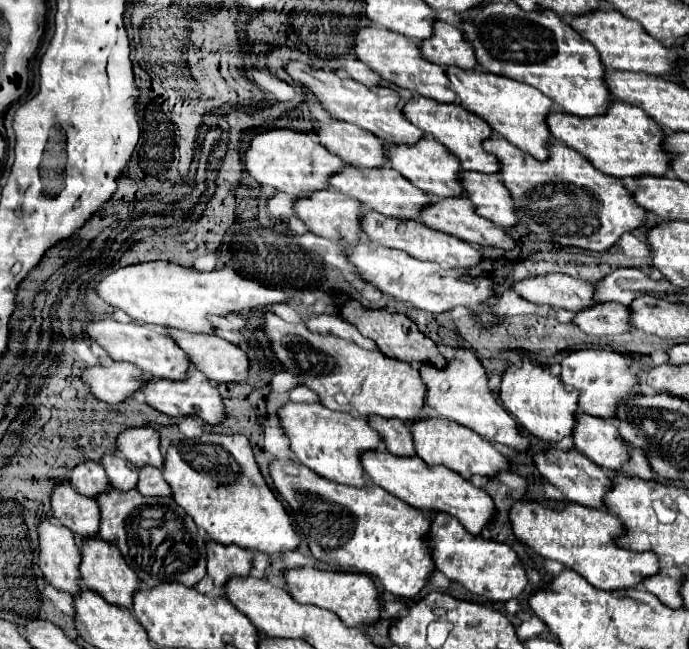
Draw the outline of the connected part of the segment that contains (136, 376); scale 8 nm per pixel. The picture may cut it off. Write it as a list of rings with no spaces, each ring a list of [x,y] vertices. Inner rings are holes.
[[[113,361],[107,365],[87,367],[83,371],[83,381],[97,399],[107,405],[117,405],[133,397],[145,383],[151,381],[151,377],[131,363]]]

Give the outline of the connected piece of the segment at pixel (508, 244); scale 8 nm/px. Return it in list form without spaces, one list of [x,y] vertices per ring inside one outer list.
[[[463,195],[463,199],[439,199],[431,209],[423,211],[423,219],[421,221],[425,225],[429,225],[431,229],[449,233],[449,235],[453,235],[457,239],[463,239],[467,243],[477,243],[477,245],[483,245],[483,247],[495,247],[495,249],[503,249],[503,251],[515,249],[513,237],[509,237],[503,227],[499,227],[493,221],[483,219],[481,215],[477,215],[475,213],[475,205],[465,195]]]

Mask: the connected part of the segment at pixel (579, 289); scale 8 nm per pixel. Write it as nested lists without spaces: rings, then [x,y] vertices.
[[[543,275],[523,279],[513,285],[513,291],[535,305],[561,307],[573,313],[579,313],[597,303],[595,283],[587,283],[569,275]]]

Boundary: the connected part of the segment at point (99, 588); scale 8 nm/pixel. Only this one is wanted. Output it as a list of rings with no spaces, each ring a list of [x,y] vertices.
[[[95,539],[95,543],[87,543],[87,547],[81,547],[81,583],[83,587],[99,593],[107,603],[111,605],[119,605],[125,609],[131,609],[133,605],[133,595],[141,589],[139,577],[133,573],[131,567],[127,567],[127,563],[121,559],[123,555],[119,555],[119,549],[115,547],[115,543],[103,543],[101,539]]]

